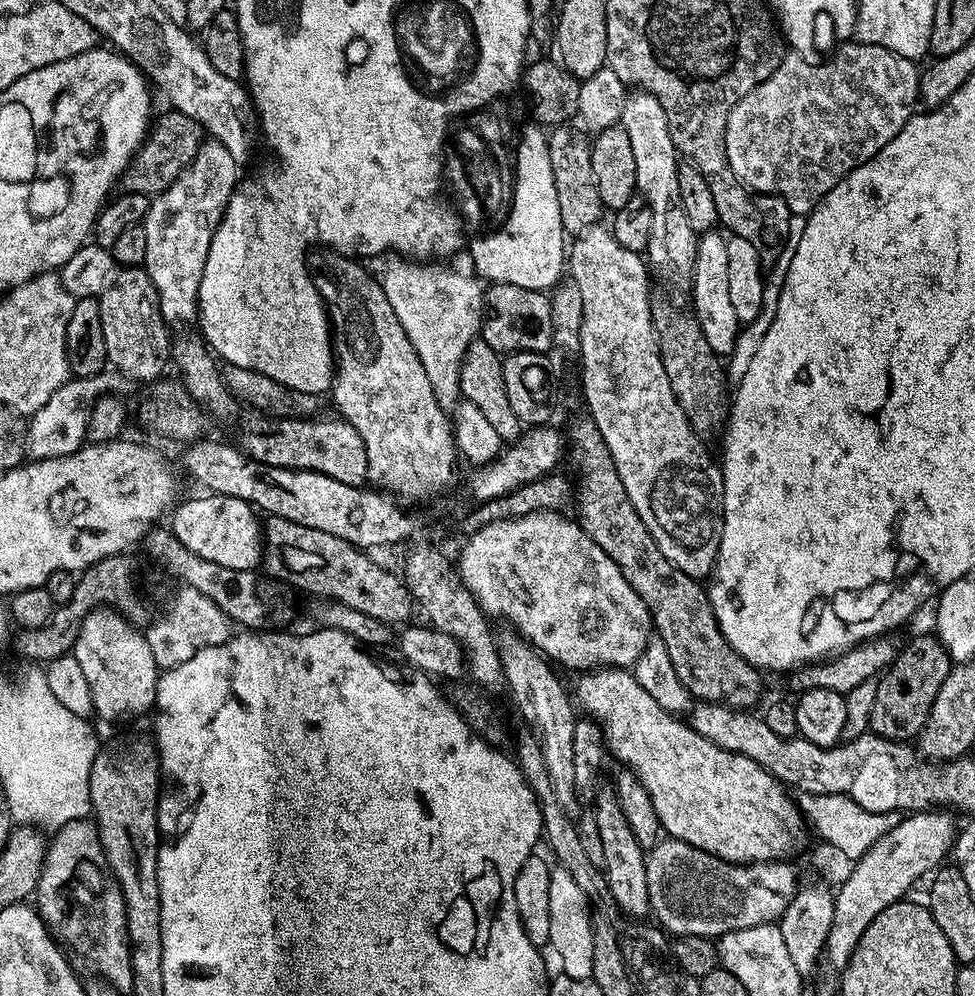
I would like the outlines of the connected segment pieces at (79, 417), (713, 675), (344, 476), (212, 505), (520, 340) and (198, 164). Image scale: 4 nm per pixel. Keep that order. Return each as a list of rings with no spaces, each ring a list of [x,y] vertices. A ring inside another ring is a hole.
[[[105,370],[96,376],[69,378],[62,387],[54,390],[54,394],[50,394],[46,406],[31,413],[26,424],[27,455],[36,462],[49,460],[55,456],[69,456],[78,447],[76,432],[84,434],[88,431],[88,413],[92,411],[96,401],[109,394],[124,394],[128,387],[129,381],[115,370]]]
[[[581,414],[576,421],[568,428],[566,432],[566,460],[576,467],[576,476],[574,475],[574,508],[576,504],[575,515],[578,517],[580,529],[622,570],[626,582],[634,586],[634,590],[646,602],[649,614],[652,615],[652,626],[655,635],[665,643],[666,650],[670,654],[670,661],[674,664],[674,671],[678,674],[679,682],[686,688],[692,698],[700,702],[709,704],[724,704],[728,708],[739,708],[741,710],[755,709],[755,704],[759,702],[760,695],[764,692],[764,684],[760,681],[762,676],[761,669],[755,668],[746,658],[742,658],[726,642],[718,622],[714,618],[712,603],[708,597],[708,589],[701,581],[695,580],[692,576],[687,576],[682,570],[678,570],[658,550],[658,542],[646,530],[646,522],[638,518],[638,510],[634,510],[632,497],[626,494],[622,486],[622,478],[618,478],[618,470],[610,458],[610,450],[598,430],[598,426],[592,421],[592,417],[587,414]]]
[[[252,414],[252,416],[243,421],[244,433],[238,439],[239,447],[242,449],[245,456],[251,460],[262,462],[266,466],[278,466],[279,468],[293,468],[294,470],[310,470],[318,474],[326,474],[326,478],[335,478],[338,482],[346,482],[346,486],[364,486],[369,483],[368,478],[368,458],[366,456],[366,446],[362,442],[362,438],[358,434],[358,430],[354,430],[354,426],[350,426],[347,420],[343,418],[335,418],[336,420],[320,420],[321,418],[297,418],[291,414]]]
[[[200,495],[204,496],[196,496],[185,504],[177,503],[171,513],[170,527],[178,542],[182,542],[186,550],[194,550],[198,558],[206,558],[206,562],[218,562],[218,566],[230,566],[230,570],[251,572],[259,569],[262,564],[262,524],[256,521],[257,513],[252,505],[233,496]]]
[[[492,284],[484,293],[486,315],[482,329],[484,339],[495,352],[547,353],[553,347],[550,326],[551,299],[543,291],[535,292],[513,284]]]
[[[208,138],[201,144],[188,169],[178,174],[168,189],[151,197],[148,213],[142,221],[146,230],[146,258],[142,267],[154,282],[165,324],[173,329],[180,330],[185,327],[183,324],[197,323],[200,311],[198,290],[206,266],[206,254],[210,254],[210,242],[232,193],[237,191],[236,172],[238,165],[230,151],[220,140]]]

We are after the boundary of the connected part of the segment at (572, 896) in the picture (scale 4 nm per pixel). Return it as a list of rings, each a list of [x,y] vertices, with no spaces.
[[[556,866],[550,871],[550,938],[548,944],[556,951],[560,959],[559,971],[570,978],[591,980],[594,970],[594,930],[592,921],[593,909],[589,905],[586,894],[574,882],[570,873],[564,867]]]

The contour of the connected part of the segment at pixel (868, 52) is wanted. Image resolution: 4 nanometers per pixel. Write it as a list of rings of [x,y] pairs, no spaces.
[[[859,42],[841,43],[827,59],[814,64],[804,61],[797,54],[785,55],[784,61],[778,66],[778,70],[774,70],[774,74],[770,74],[770,78],[766,78],[766,82],[754,86],[754,90],[750,90],[750,94],[746,94],[730,110],[726,122],[726,158],[730,162],[730,170],[734,170],[734,174],[741,184],[752,189],[753,192],[781,196],[786,202],[786,206],[792,211],[792,215],[807,216],[818,206],[822,197],[830,194],[830,190],[834,190],[834,186],[838,186],[838,182],[843,176],[849,176],[858,166],[862,166],[870,158],[878,155],[882,146],[886,146],[886,142],[893,140],[898,134],[898,130],[902,130],[902,126],[906,126],[906,122],[918,108],[920,73],[921,69],[918,67],[917,61],[902,58],[896,51],[891,52],[882,46]]]

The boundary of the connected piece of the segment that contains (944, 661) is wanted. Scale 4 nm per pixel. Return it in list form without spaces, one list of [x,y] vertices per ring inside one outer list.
[[[935,635],[916,636],[904,649],[901,647],[895,660],[878,679],[871,731],[888,740],[915,741],[928,721],[934,698],[938,698],[938,690],[942,690],[942,682],[946,682],[953,667],[954,661]]]

